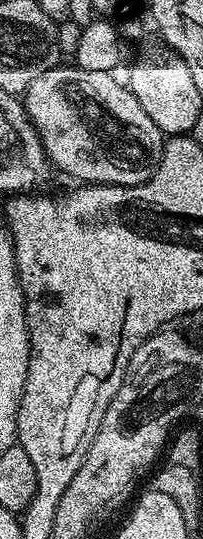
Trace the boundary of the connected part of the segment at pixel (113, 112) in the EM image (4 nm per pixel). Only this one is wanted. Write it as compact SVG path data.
M57 63L53 69L34 79L24 94L22 104L28 112L36 134L49 162L64 173L77 177L77 182L89 185L138 185L149 181L160 165L165 134L142 111L142 103L132 94L123 80L115 81L113 74L82 70L75 63Z

